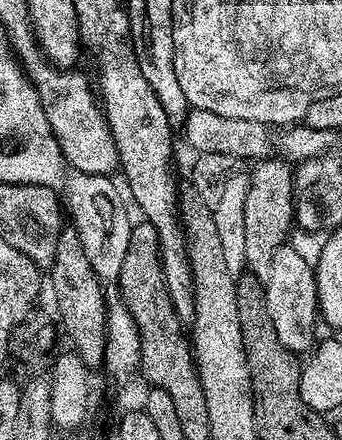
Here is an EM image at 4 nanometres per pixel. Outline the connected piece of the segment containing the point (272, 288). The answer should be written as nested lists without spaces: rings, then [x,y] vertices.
[[[293,243],[282,244],[272,258],[272,266],[264,287],[268,314],[272,318],[272,326],[276,326],[276,335],[280,337],[280,342],[284,342],[289,352],[309,353],[315,347],[314,335],[318,332],[318,324],[320,325],[318,277],[315,265],[300,254],[296,254]]]

